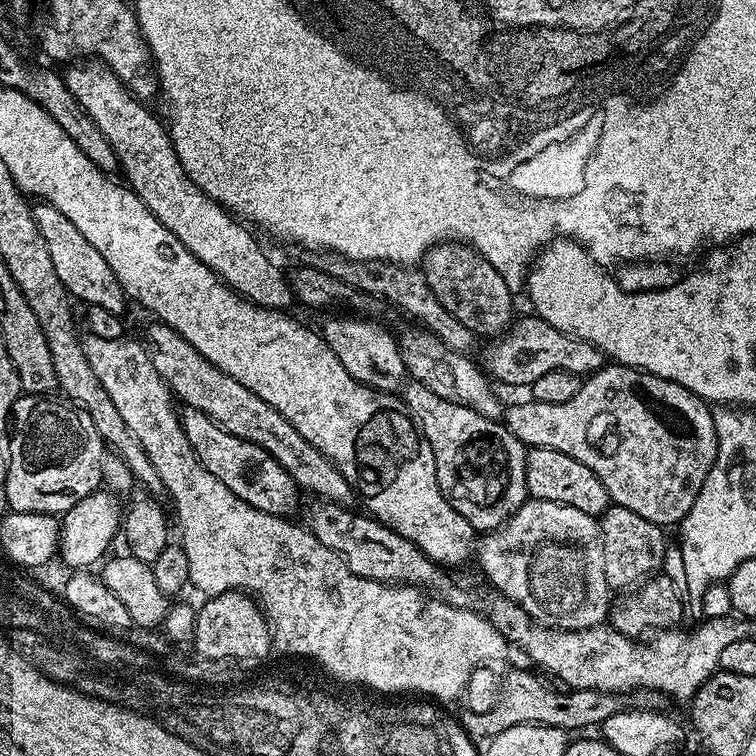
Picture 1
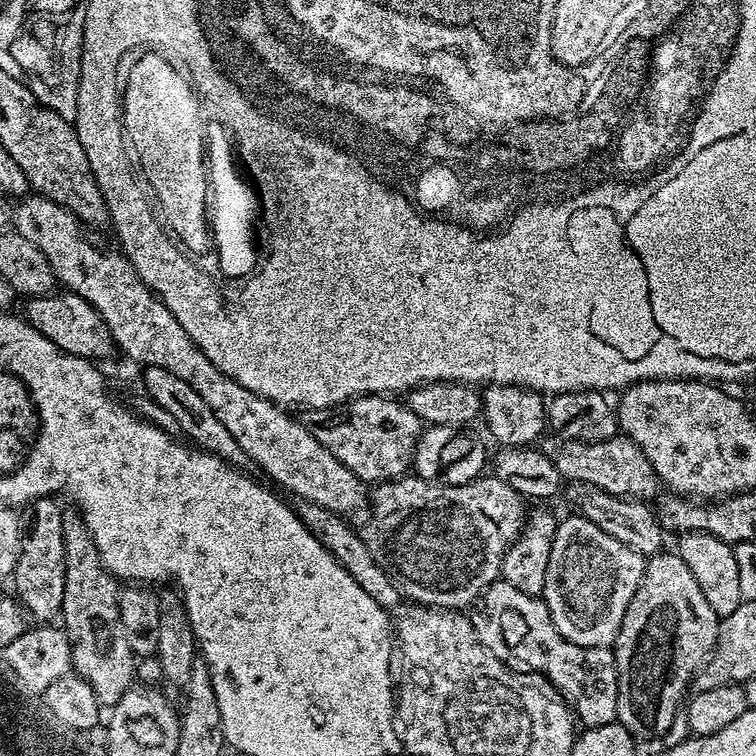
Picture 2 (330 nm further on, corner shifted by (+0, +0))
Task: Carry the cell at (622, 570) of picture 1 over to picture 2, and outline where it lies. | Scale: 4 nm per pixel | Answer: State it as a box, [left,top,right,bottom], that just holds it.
[614,550,721,742]

